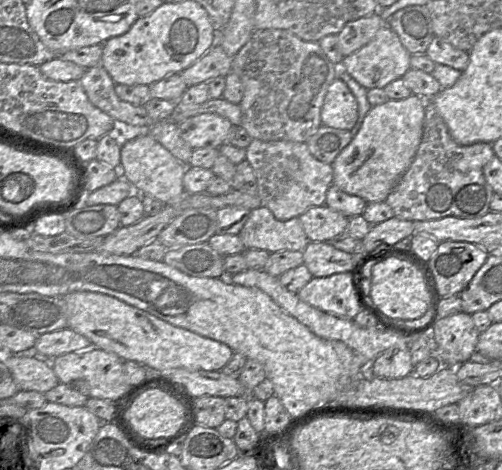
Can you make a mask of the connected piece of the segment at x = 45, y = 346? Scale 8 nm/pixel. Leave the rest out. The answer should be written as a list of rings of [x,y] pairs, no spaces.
[[[64,328],[40,335],[33,346],[33,354],[51,360],[59,355],[86,349],[92,344],[88,338]]]

